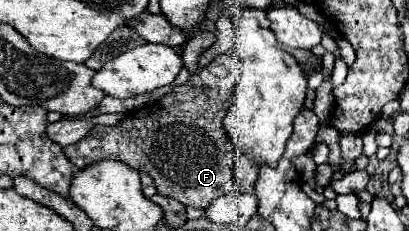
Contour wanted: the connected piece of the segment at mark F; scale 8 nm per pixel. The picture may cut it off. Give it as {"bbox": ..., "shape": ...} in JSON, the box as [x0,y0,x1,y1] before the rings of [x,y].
{"bbox":[64,54,236,208],"shape":[[[218,54],[206,68],[192,74],[186,84],[176,86],[156,104],[126,114],[114,126],[94,124],[80,142],[66,146],[64,154],[78,168],[86,168],[88,162],[102,158],[128,162],[128,166],[152,176],[158,194],[174,198],[184,206],[206,208],[212,200],[236,192],[232,178],[236,152],[223,127],[236,84],[236,58]]]}

